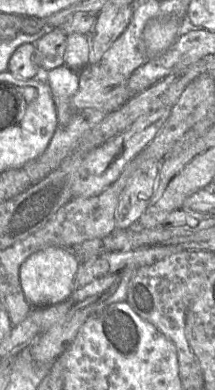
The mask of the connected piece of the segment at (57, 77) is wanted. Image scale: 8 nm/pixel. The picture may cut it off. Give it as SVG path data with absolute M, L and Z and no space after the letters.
M64 64L39 75L47 81L54 94L59 126L66 125L74 112L71 98L79 88L79 70L73 70Z

